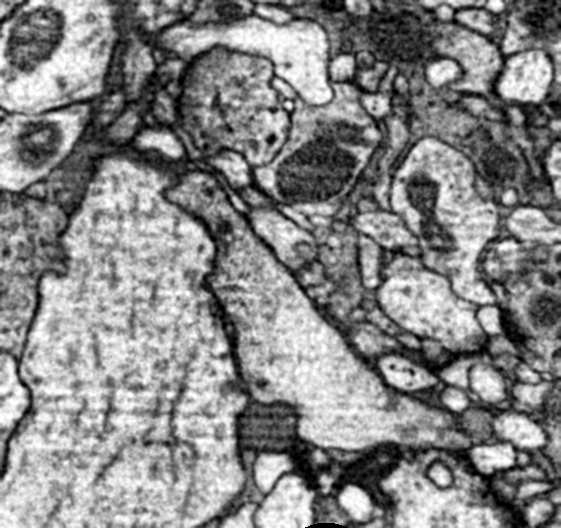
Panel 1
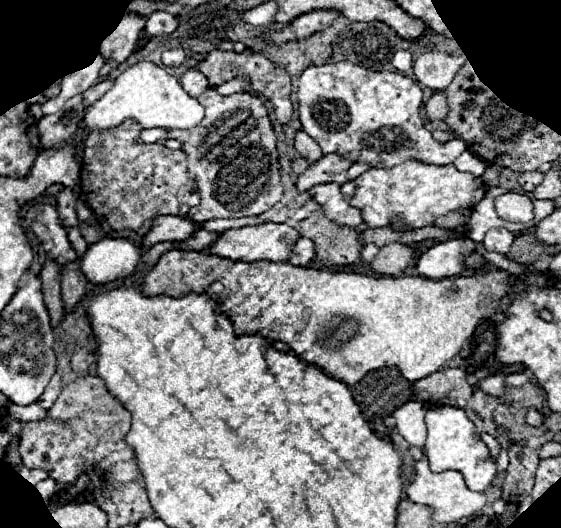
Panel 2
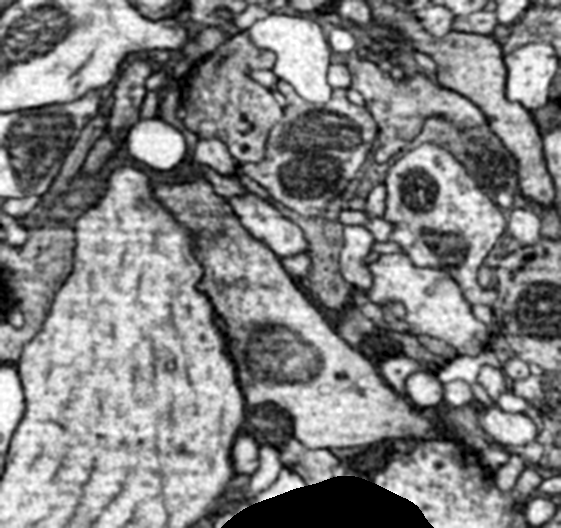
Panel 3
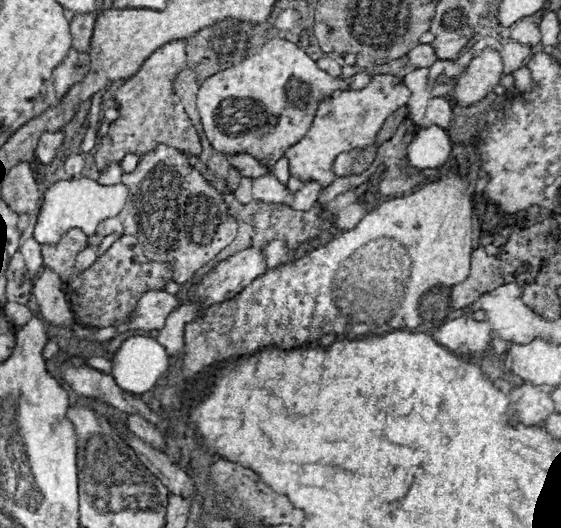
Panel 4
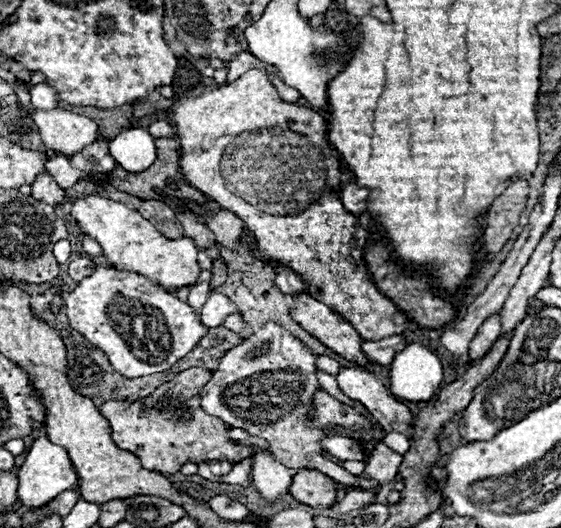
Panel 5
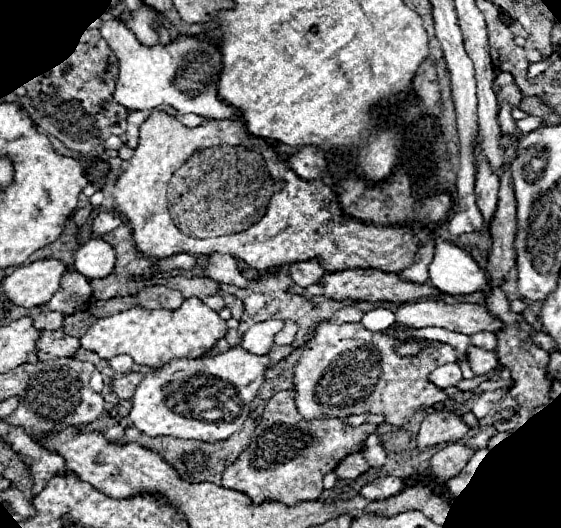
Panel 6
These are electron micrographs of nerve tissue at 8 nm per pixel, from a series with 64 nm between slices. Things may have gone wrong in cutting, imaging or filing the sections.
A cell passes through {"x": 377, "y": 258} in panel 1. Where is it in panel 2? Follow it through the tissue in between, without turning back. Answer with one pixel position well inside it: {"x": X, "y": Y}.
{"x": 329, "y": 196}

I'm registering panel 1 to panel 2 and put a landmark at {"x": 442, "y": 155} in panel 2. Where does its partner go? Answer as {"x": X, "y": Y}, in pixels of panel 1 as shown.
{"x": 473, "y": 294}

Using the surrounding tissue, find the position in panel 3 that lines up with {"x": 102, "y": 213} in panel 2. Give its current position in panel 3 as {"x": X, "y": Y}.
{"x": 185, "y": 105}

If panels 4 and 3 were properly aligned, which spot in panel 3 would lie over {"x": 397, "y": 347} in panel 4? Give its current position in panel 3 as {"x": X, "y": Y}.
{"x": 221, "y": 394}

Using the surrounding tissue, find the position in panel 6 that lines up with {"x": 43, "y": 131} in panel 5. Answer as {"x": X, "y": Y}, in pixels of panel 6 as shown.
{"x": 10, "y": 298}

